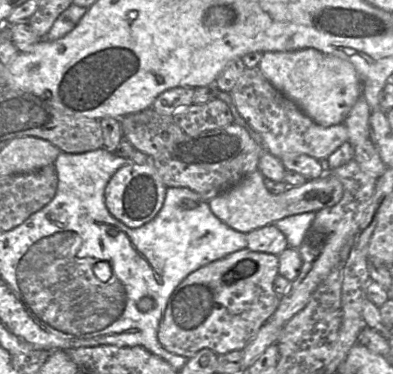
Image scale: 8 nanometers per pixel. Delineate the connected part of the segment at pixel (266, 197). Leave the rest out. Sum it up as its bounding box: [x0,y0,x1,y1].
[207,169,342,233]

